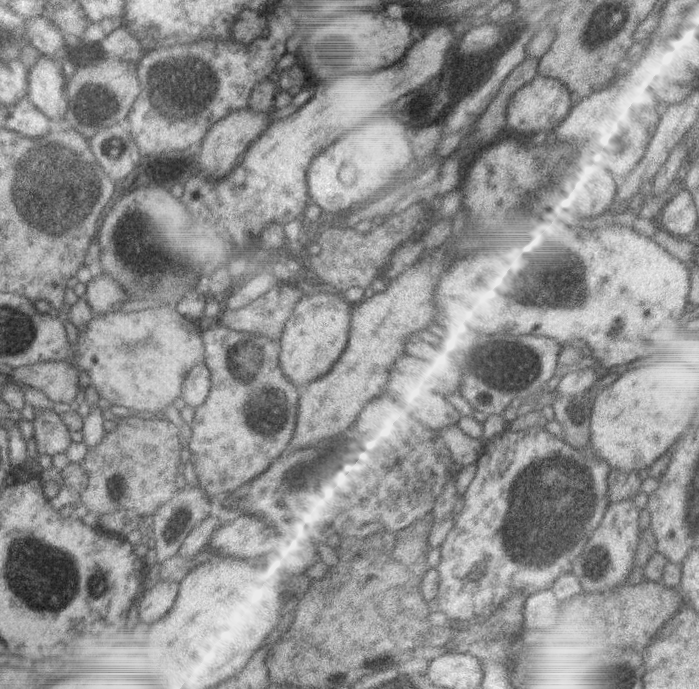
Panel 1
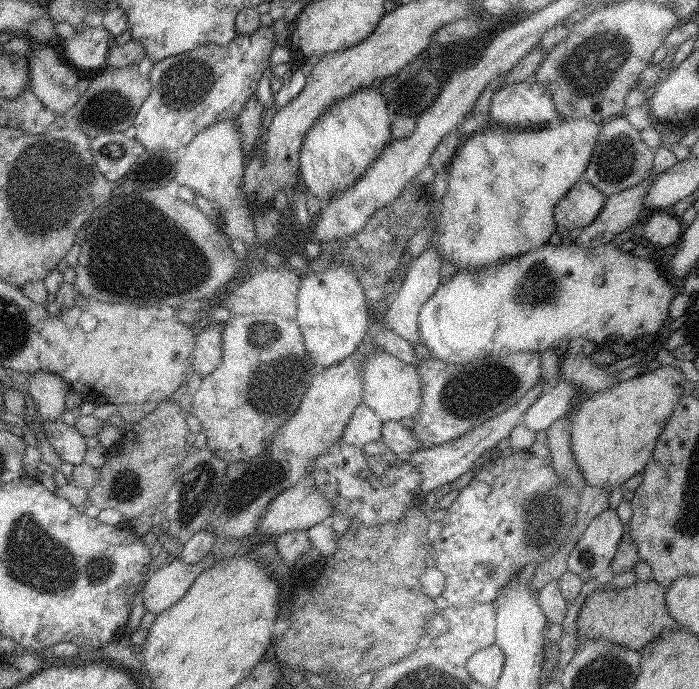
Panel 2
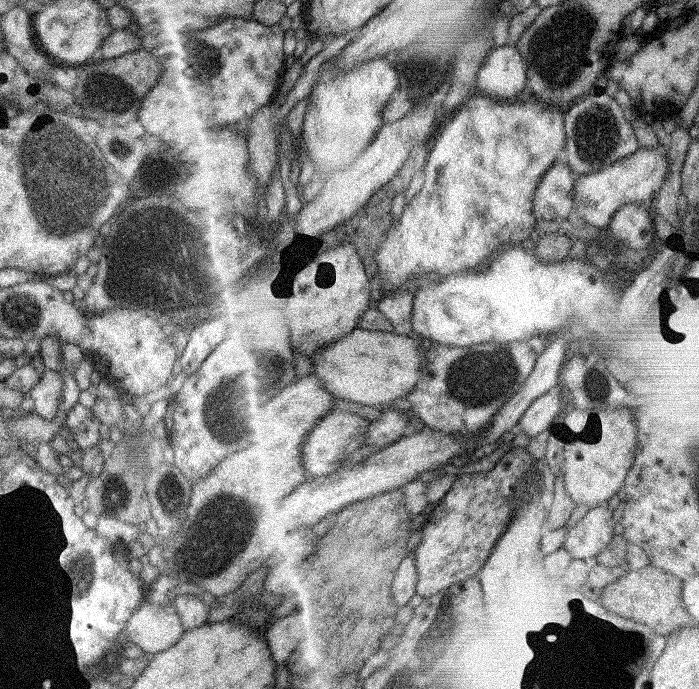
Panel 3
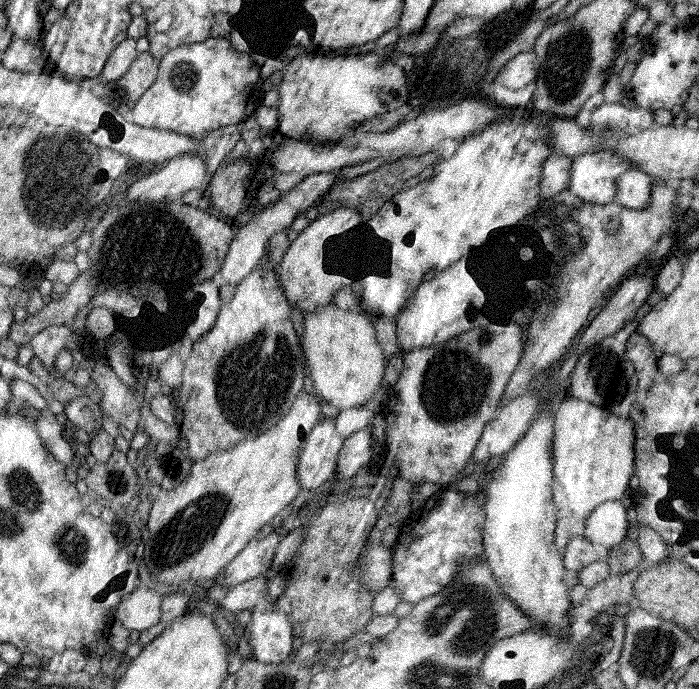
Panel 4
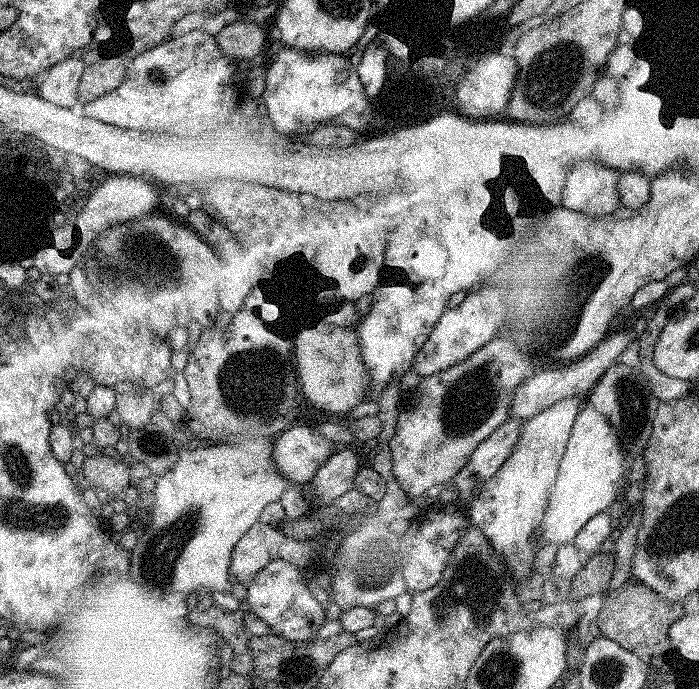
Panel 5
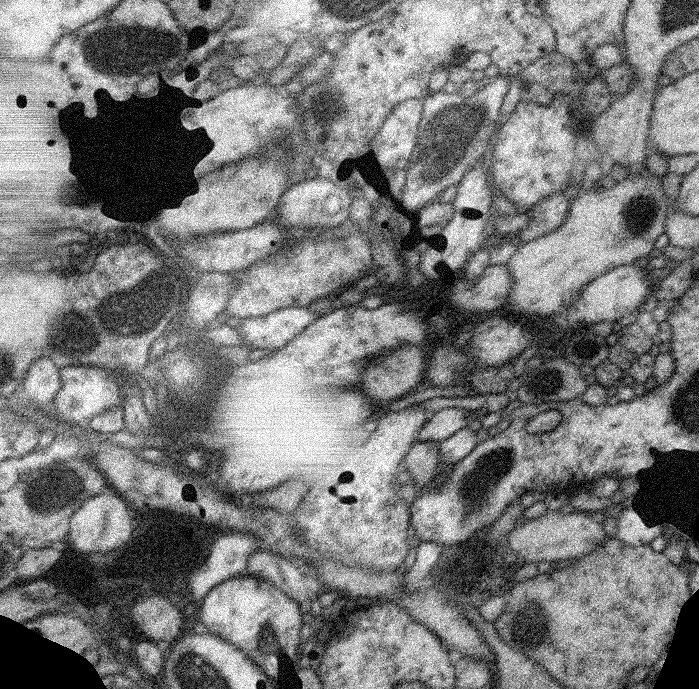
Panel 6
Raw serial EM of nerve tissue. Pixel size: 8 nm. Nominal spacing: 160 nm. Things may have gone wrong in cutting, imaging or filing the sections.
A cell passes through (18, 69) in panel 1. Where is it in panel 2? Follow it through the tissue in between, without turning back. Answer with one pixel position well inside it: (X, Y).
(7, 73)

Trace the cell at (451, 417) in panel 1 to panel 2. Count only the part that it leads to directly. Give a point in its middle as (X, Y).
(399, 439)

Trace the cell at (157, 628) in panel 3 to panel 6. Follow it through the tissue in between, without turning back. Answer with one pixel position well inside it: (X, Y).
(684, 230)

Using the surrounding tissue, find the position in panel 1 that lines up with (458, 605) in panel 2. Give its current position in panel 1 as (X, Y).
(436, 606)

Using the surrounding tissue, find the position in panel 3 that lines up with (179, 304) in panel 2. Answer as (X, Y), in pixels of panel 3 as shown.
(183, 316)

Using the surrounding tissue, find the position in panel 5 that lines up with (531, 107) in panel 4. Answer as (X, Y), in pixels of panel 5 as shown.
(514, 119)

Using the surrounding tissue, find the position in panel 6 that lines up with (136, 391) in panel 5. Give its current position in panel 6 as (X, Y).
(565, 390)

